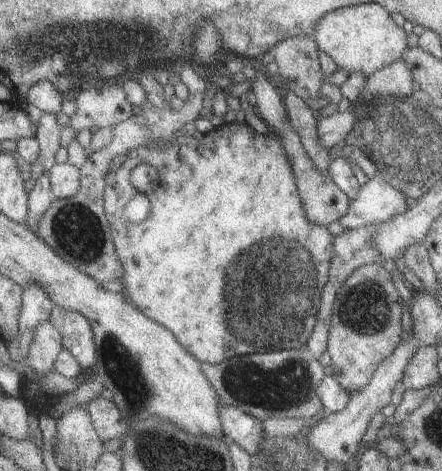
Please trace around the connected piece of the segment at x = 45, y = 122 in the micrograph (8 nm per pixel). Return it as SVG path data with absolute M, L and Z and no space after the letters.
M42 113L40 119L38 119L38 125L36 125L36 141L40 145L40 165L44 167L44 173L48 173L48 169L56 163L54 161L54 153L58 151L60 147L60 133L64 131L64 127L60 127L56 123L56 115L50 115L50 113Z

